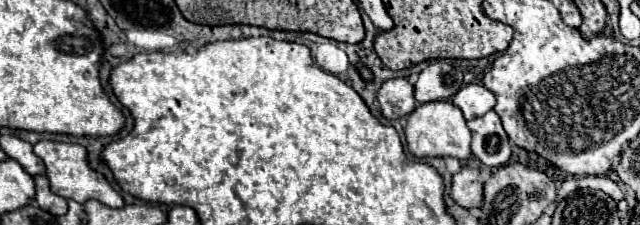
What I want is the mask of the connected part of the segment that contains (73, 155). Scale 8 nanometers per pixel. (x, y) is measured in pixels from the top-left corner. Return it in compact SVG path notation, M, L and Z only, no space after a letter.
M42 140L42 142L36 142L34 144L34 154L38 158L42 158L44 166L46 166L46 176L50 180L50 190L66 200L76 200L80 204L84 204L86 200L94 198L110 208L122 208L124 206L124 200L122 196L106 182L104 176L100 176L98 172L94 172L90 166L88 166L88 160L86 160L86 150L78 144L62 144L62 142L50 142L50 140Z

